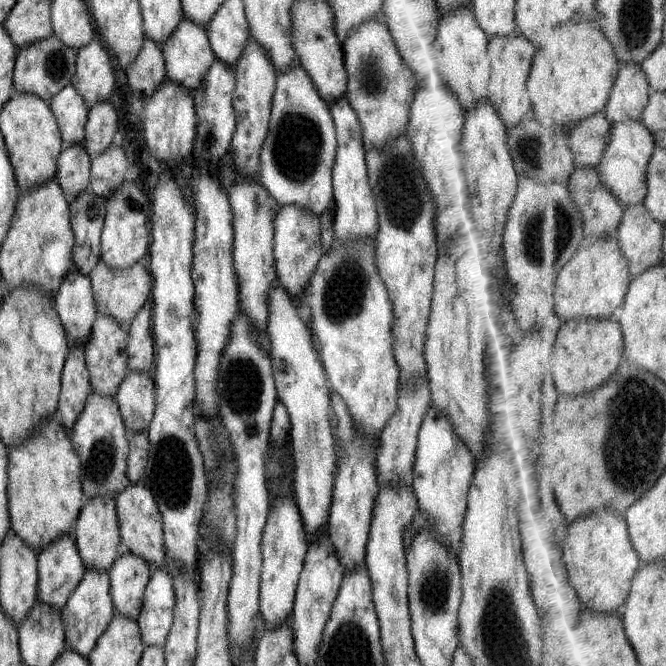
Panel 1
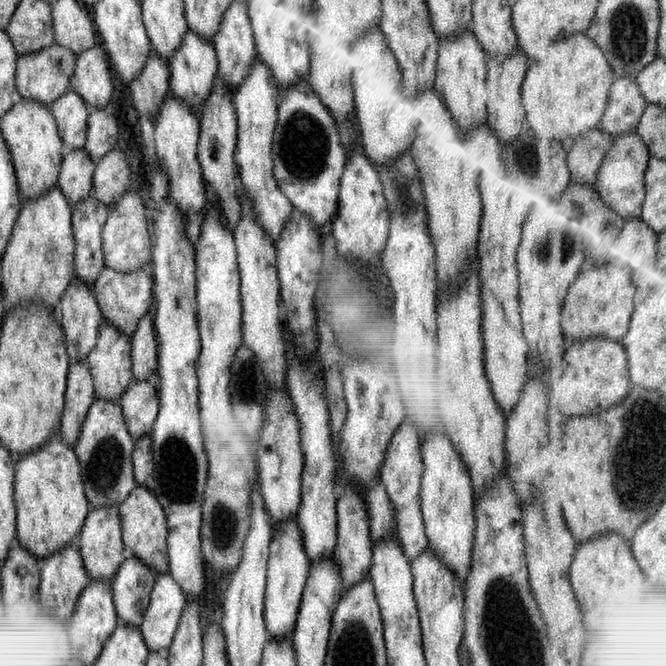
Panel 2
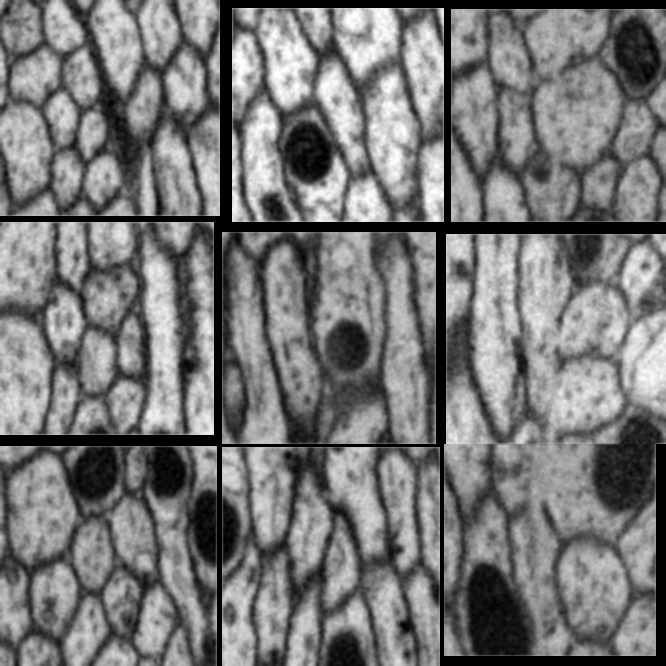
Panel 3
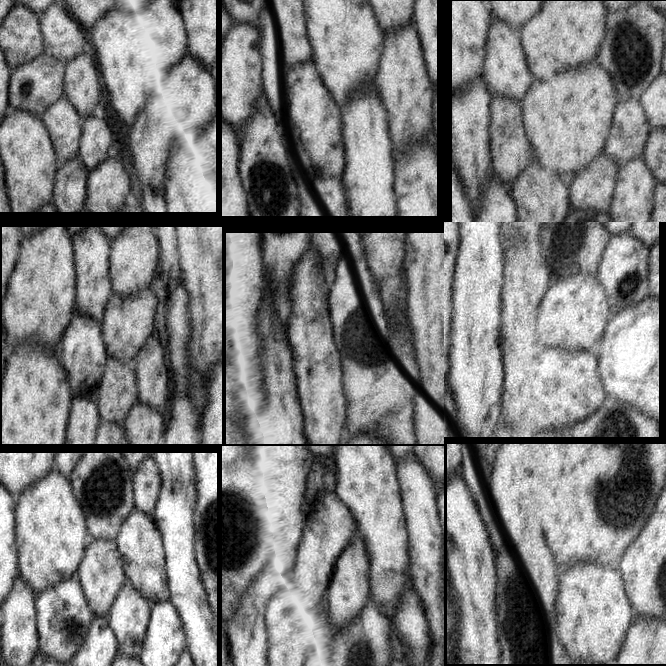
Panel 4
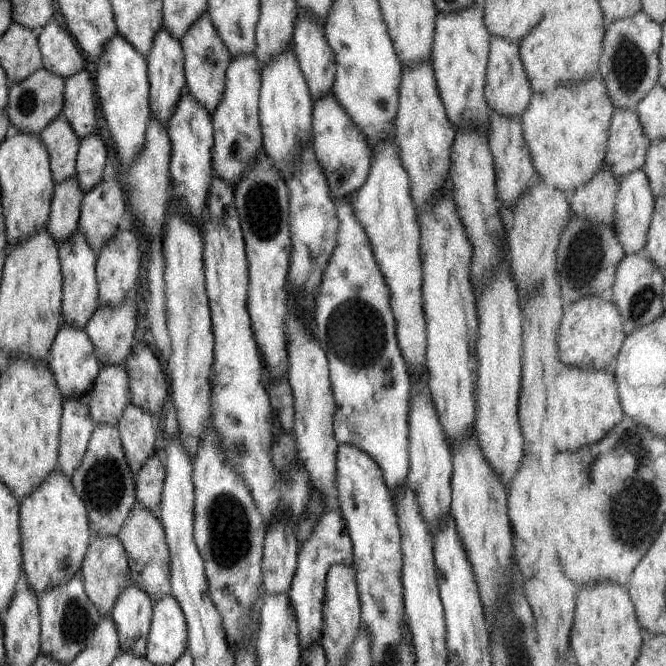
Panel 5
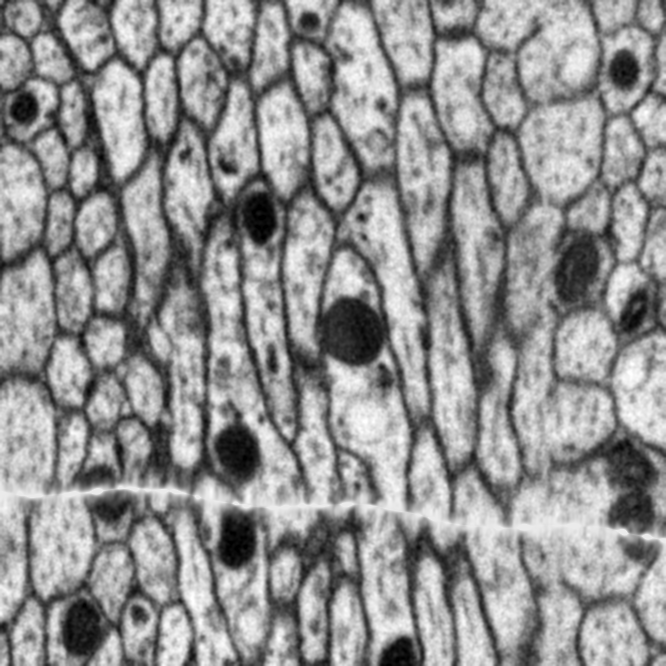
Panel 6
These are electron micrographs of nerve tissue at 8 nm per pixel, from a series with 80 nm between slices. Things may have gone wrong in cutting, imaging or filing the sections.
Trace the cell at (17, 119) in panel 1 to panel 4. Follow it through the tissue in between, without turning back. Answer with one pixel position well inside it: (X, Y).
(26, 151)

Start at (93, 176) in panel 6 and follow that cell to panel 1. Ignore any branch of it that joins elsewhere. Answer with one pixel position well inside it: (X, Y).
(100, 125)

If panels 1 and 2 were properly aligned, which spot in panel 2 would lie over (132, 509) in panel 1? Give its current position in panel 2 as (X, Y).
(135, 507)

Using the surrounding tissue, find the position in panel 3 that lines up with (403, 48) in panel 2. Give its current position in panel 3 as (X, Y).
(418, 60)

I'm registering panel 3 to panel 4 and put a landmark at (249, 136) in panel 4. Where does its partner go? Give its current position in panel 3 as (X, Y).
(254, 161)

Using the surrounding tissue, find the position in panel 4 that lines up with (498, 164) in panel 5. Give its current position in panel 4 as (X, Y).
(496, 164)

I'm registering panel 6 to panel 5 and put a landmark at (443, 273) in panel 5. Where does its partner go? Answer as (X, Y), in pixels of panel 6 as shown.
(438, 273)

